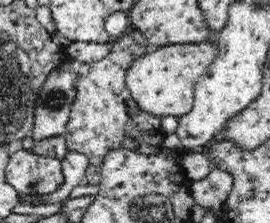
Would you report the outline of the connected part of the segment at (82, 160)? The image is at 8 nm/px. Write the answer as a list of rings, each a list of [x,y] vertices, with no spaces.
[[[69,152],[61,161],[61,176],[63,176],[63,183],[47,195],[20,195],[18,193],[20,203],[28,205],[53,205],[59,203],[69,197],[69,194],[77,185],[82,183],[85,171],[87,170],[89,158],[85,154],[77,152]]]

